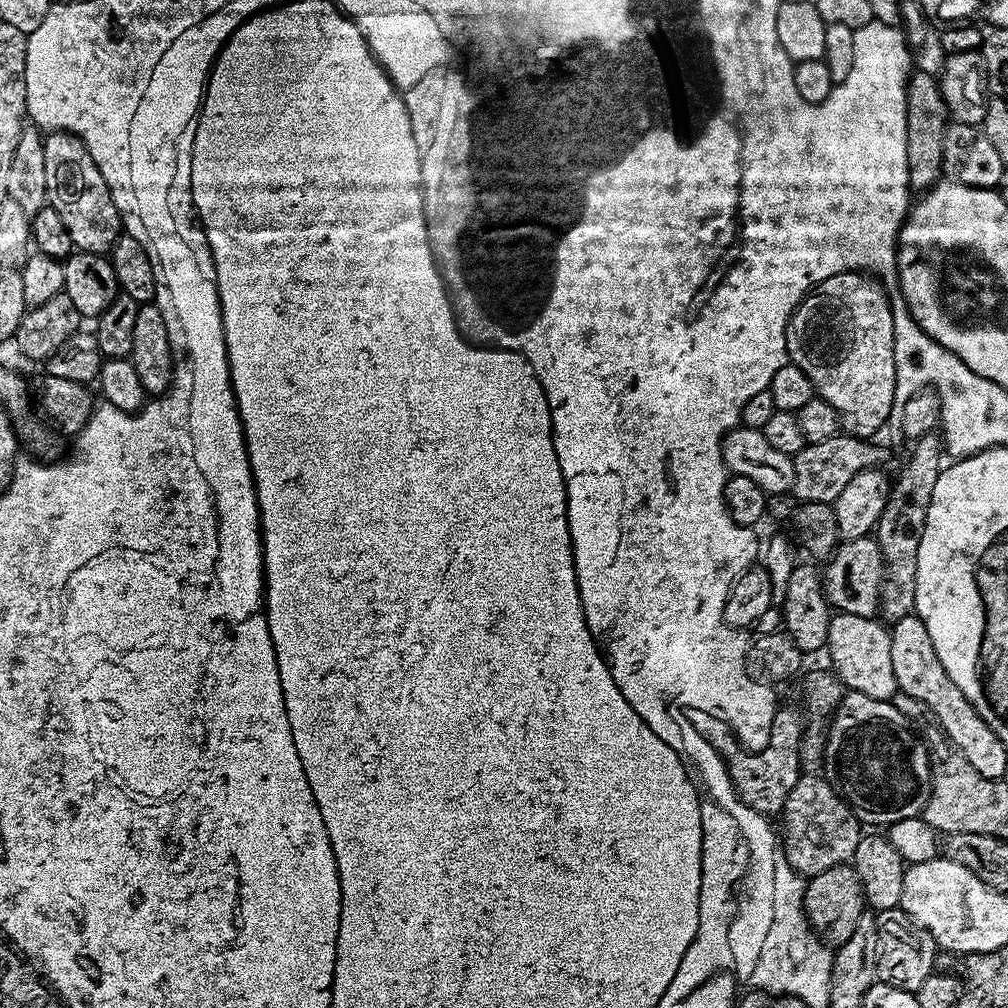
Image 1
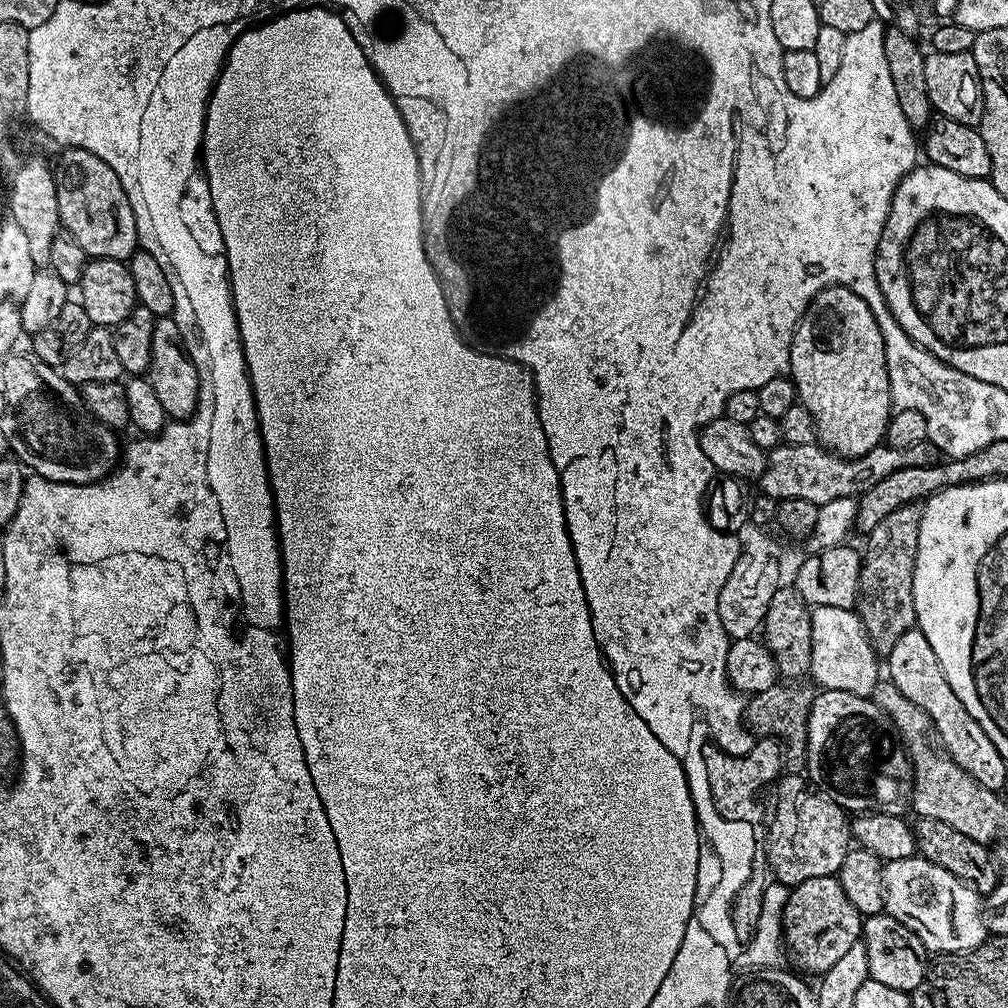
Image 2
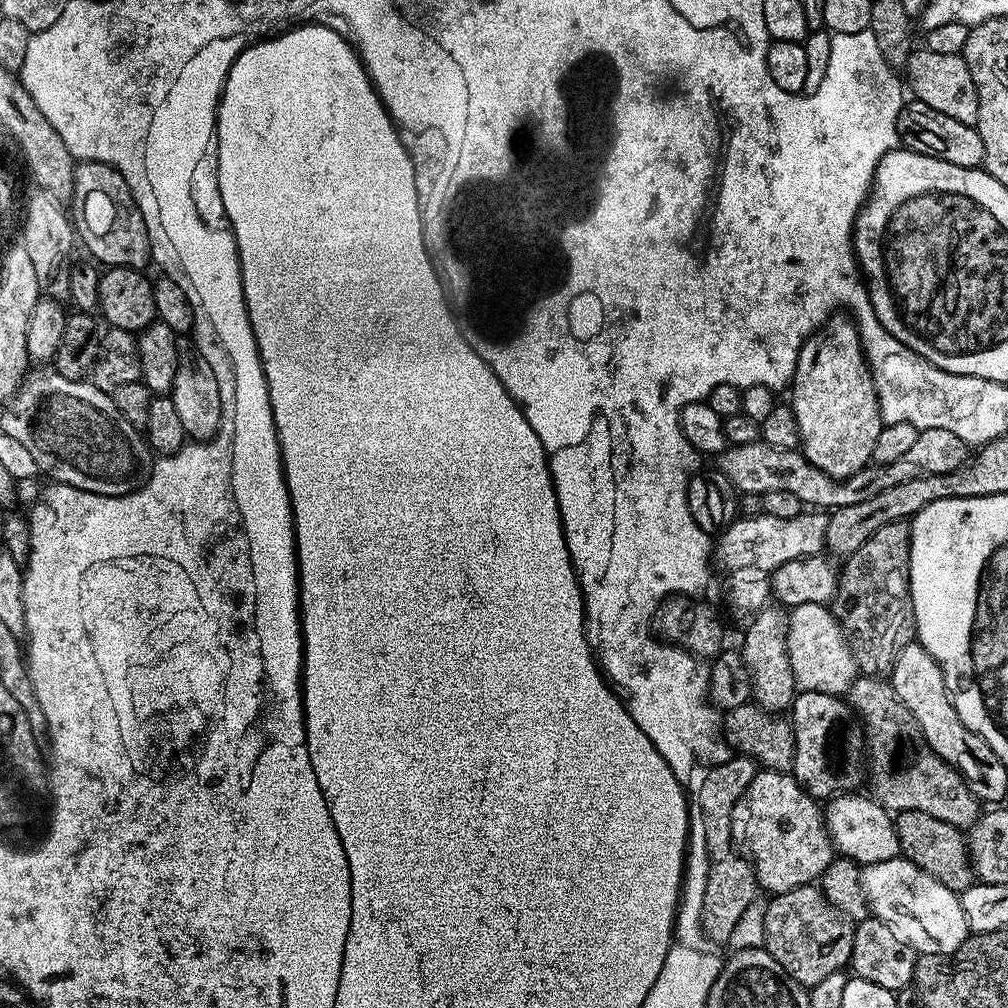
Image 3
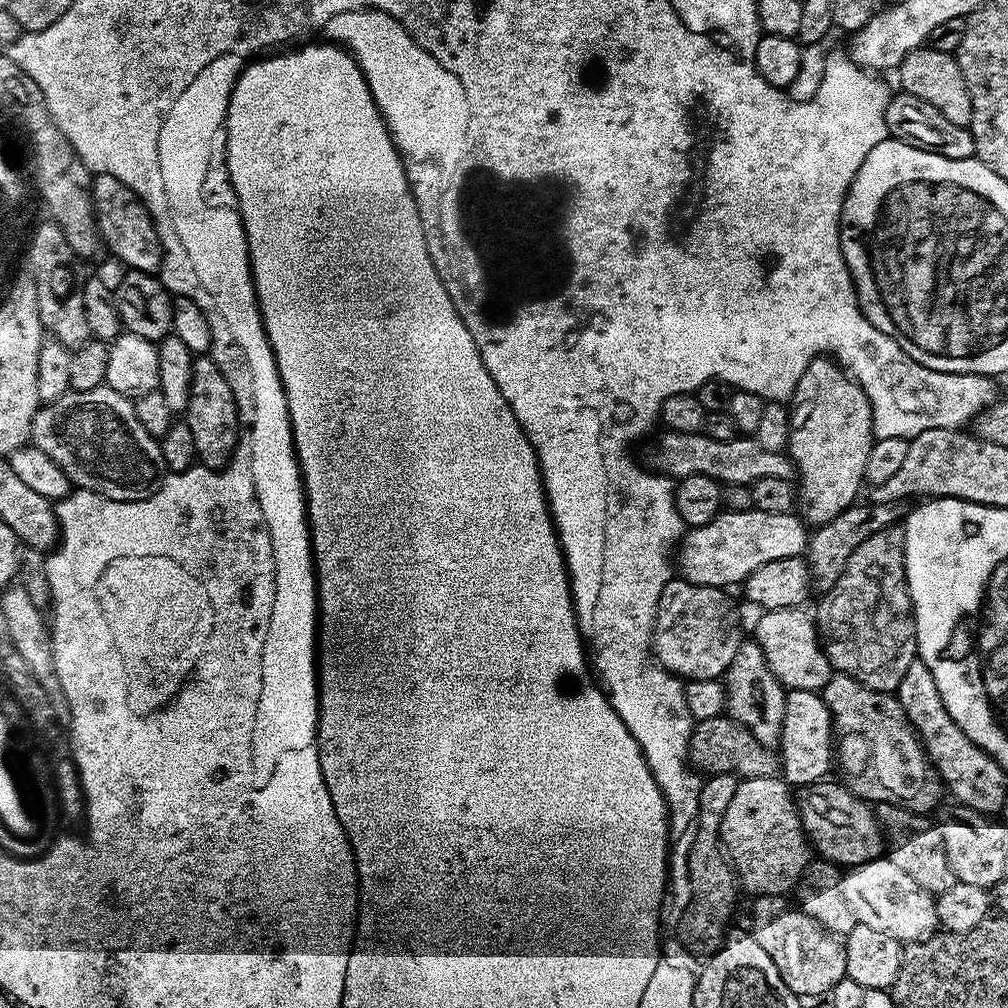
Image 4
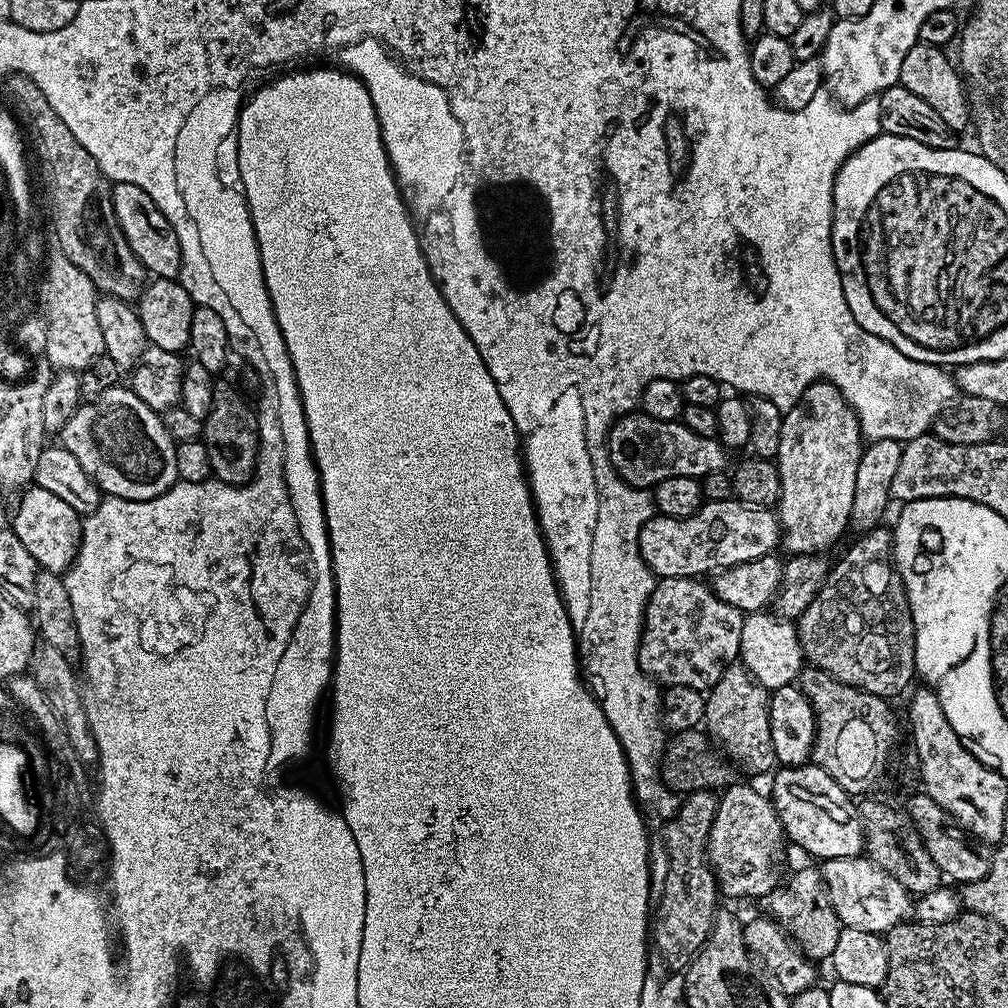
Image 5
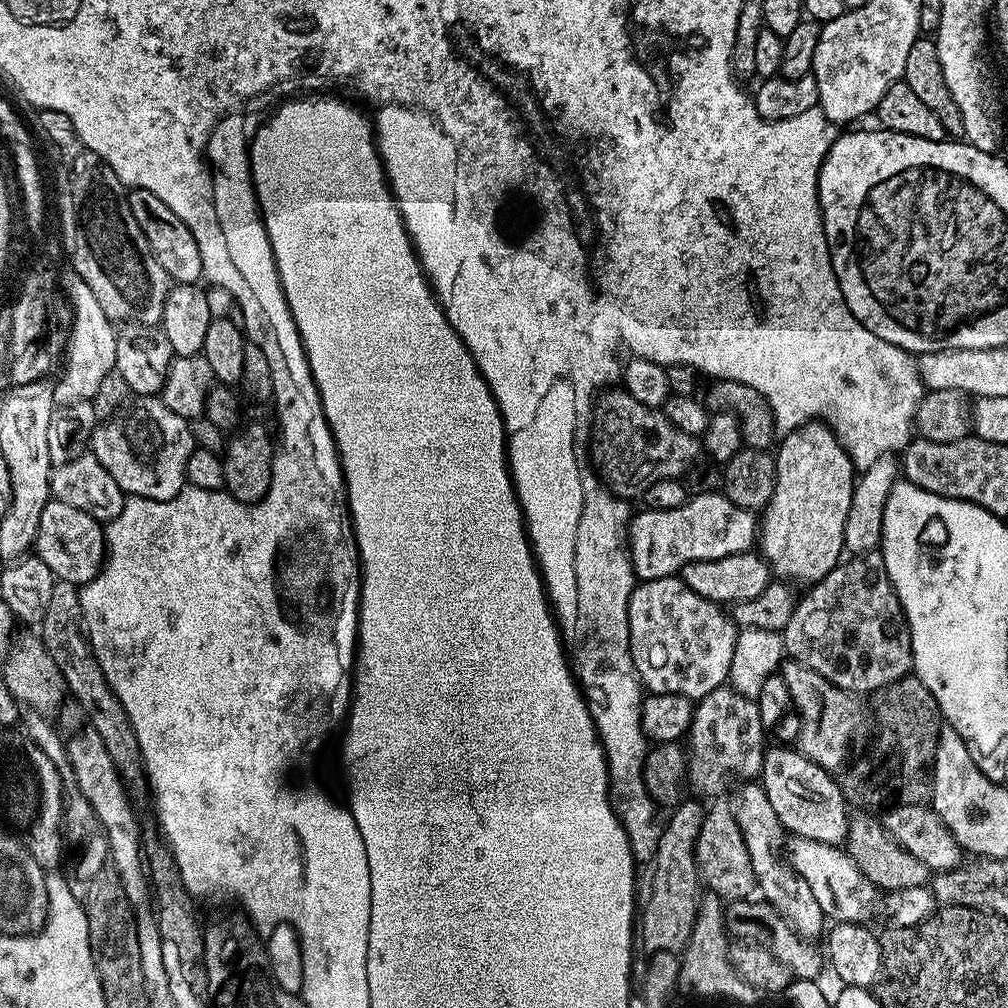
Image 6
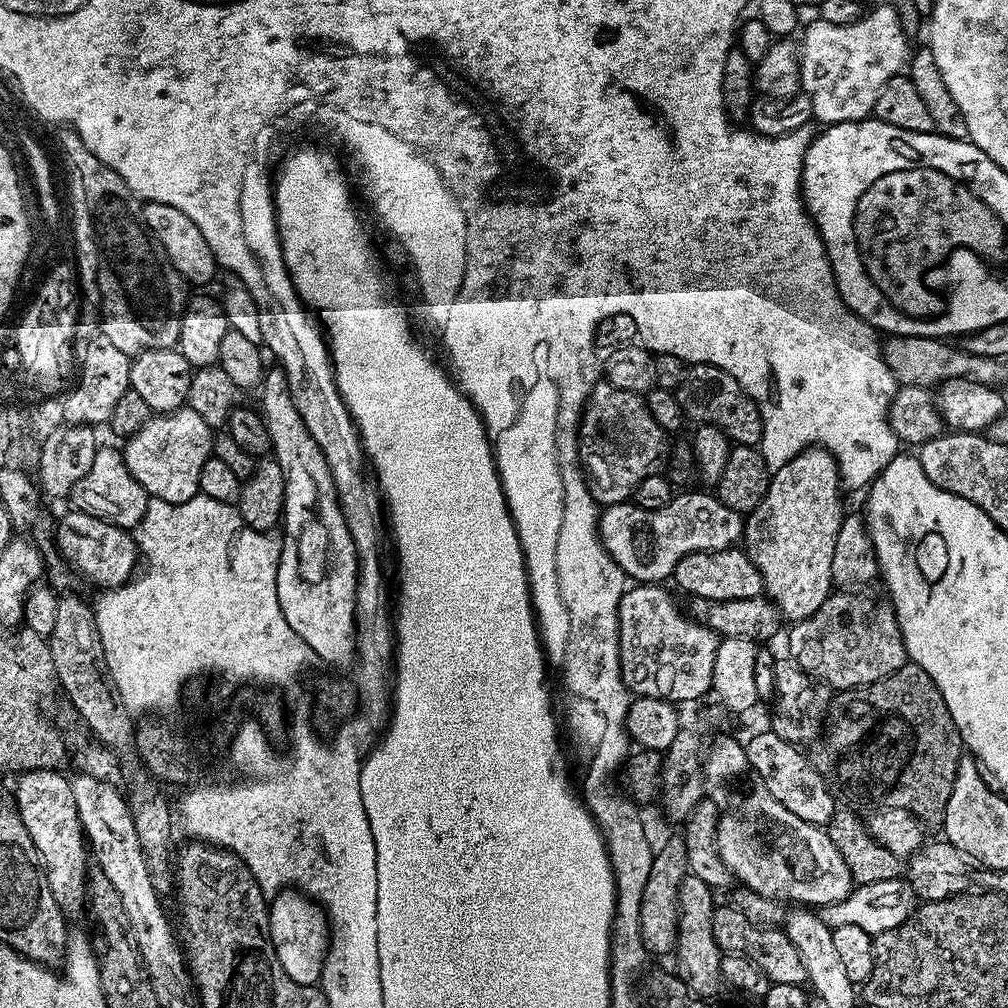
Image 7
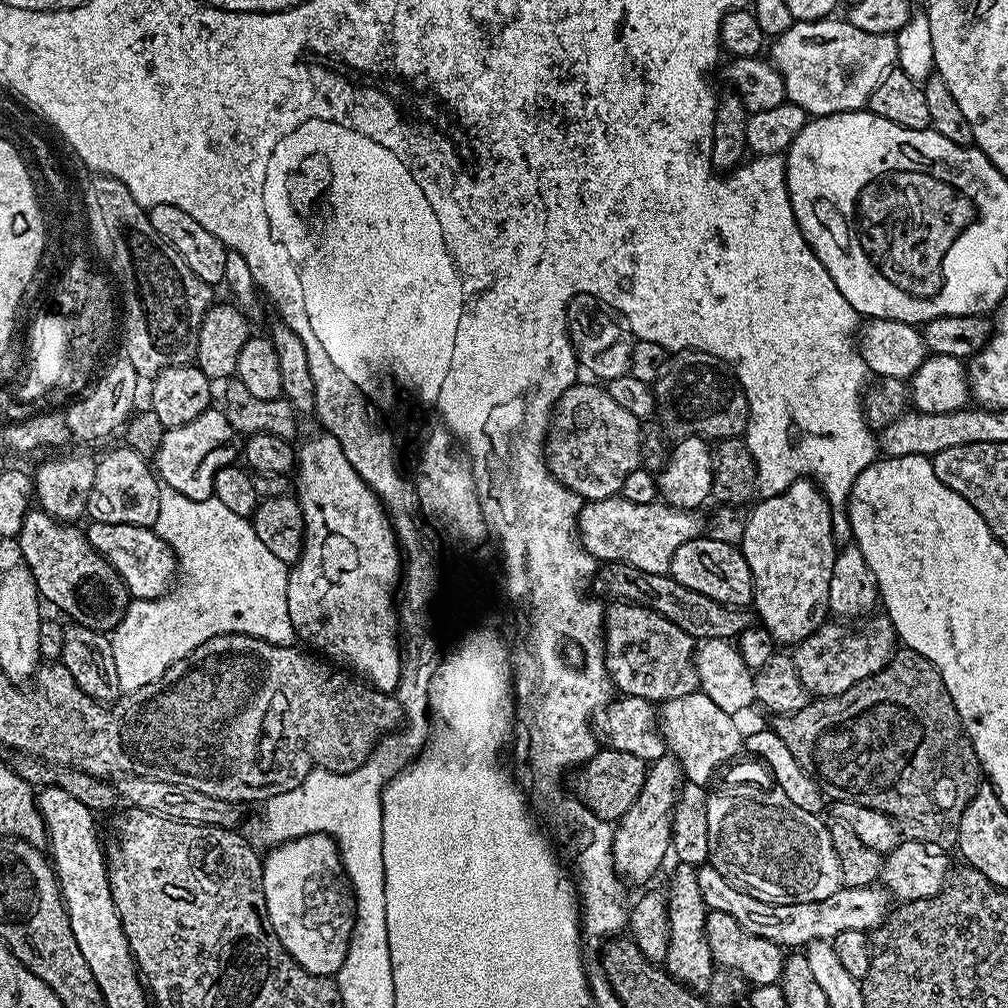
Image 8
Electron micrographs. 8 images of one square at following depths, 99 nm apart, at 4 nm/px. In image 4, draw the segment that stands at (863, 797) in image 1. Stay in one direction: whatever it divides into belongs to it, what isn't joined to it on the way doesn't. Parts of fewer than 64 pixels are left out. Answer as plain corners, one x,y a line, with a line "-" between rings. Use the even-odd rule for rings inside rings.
793,688
784,698
784,721
780,731
778,745
778,764
784,767
783,779
789,785
816,786
834,764
834,748
832,752
832,736
834,725
832,715
826,706
823,695
819,691
807,692
801,688

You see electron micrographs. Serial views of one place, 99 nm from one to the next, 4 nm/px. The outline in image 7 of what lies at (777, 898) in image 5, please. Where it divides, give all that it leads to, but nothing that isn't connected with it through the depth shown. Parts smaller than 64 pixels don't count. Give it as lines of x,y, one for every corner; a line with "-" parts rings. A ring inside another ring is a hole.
718,906
712,915
714,918
714,942
721,953
739,954
753,961
773,984
803,985
808,979
806,966
802,966
802,958
798,958
798,950
794,942
790,942
787,931
780,926
756,924
746,914
742,914
735,906

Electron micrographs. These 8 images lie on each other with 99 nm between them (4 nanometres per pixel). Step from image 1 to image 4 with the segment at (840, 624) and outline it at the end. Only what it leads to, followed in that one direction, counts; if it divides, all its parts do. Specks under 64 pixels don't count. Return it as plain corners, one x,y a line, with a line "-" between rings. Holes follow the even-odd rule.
799,607
774,608
763,613
756,624
755,643
760,645
768,663
768,669
785,689
801,688
807,692
823,689
824,684
833,676
834,669
825,654
822,641
813,617

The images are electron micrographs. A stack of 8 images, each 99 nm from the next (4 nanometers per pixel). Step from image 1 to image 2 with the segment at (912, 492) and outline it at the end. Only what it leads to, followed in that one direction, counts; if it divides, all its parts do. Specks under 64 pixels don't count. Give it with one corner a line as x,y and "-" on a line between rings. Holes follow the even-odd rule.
919,503
907,504
894,514
886,514
874,530
867,533
868,549
863,549
860,565
860,596
855,611
866,626
870,642
877,653
886,654
916,624
912,579
918,554
918,530
922,522

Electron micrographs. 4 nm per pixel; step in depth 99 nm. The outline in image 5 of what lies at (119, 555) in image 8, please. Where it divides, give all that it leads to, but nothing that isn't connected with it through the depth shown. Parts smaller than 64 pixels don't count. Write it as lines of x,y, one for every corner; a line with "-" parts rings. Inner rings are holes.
29,486
19,493
20,501
16,504
16,513
12,516
10,527
18,534
22,546
34,554
37,565
46,571
64,574
76,560
80,548
82,552
82,516
74,510
74,506
62,502
50,490
42,490

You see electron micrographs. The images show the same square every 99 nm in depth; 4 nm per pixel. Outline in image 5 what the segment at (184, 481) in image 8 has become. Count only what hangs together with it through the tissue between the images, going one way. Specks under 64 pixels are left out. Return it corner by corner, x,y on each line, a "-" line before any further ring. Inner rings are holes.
117,386
106,390
106,394
102,394
95,402
81,403
80,407
72,413
72,416
63,428
58,433
59,443
66,449
74,454
74,458
78,458
78,466
82,466
82,470
86,470
86,474
90,474
90,478
94,483
100,487
101,493
105,497
117,496
123,500
157,500
163,492
169,492
172,485
177,483
178,477
176,475
176,446
177,441
172,439
172,436
166,430
161,413
155,412
150,406
146,406
146,402
142,402
142,398
138,398
138,394
134,394
131,387

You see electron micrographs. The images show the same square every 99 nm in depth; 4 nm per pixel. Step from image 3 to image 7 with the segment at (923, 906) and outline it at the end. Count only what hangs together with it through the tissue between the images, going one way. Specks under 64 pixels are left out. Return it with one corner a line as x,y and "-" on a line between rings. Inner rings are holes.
759,795
746,797
737,812
725,811
716,827
718,854
733,877
751,892
777,902
797,900
800,906
842,902
852,893
854,881
827,831
819,824
802,822
798,814
790,814
778,798

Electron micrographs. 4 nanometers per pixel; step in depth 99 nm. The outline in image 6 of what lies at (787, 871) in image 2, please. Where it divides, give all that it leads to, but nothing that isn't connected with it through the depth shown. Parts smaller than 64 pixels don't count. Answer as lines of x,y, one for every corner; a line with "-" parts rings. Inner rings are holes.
720,800
712,809
709,807
705,811
701,830
698,831
696,862
699,879
702,881
703,887
709,892
718,894
720,899
725,902
749,899
757,891
756,875
754,874
752,859
746,850
746,842
742,838
742,830
738,826
733,805
729,801
727,804
726,801

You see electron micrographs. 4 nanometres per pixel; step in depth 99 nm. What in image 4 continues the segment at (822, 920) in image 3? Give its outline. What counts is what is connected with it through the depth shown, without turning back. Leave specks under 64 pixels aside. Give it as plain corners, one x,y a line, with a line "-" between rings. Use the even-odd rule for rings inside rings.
774,895
756,896
753,899
752,925
750,925
752,937
774,958
774,966
778,967
782,980
794,995
806,1000
822,994
827,995
847,975
843,943
835,933
829,932
813,916
806,915
793,903
792,905
788,904
787,900
787,897

